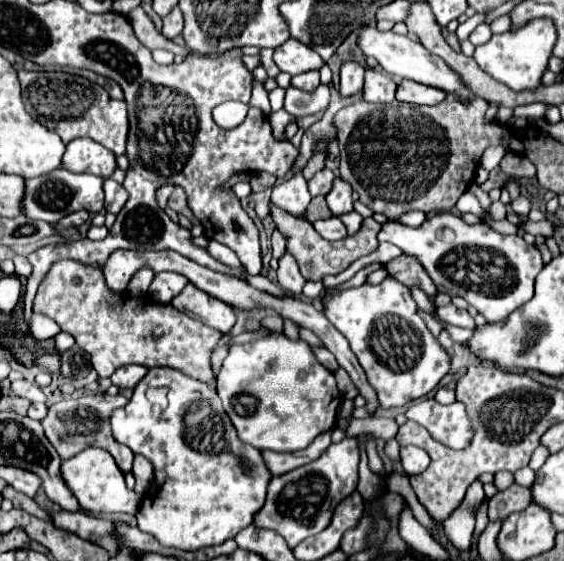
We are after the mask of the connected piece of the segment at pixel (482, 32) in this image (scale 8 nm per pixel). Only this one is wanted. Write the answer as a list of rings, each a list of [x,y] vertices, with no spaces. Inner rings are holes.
[[[481,23],[481,25],[469,35],[469,39],[471,39],[473,45],[483,45],[489,37],[491,37],[491,29],[489,29],[487,23]]]

